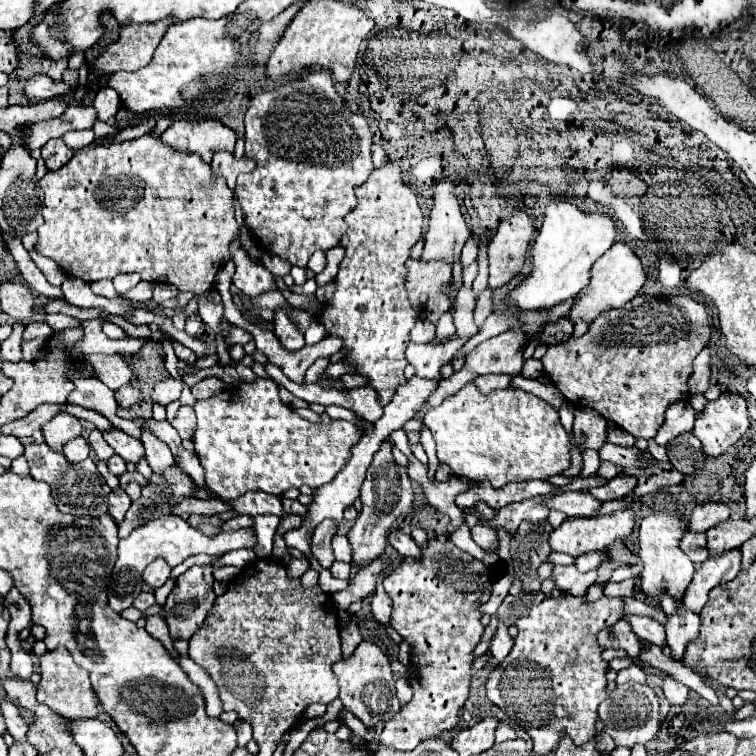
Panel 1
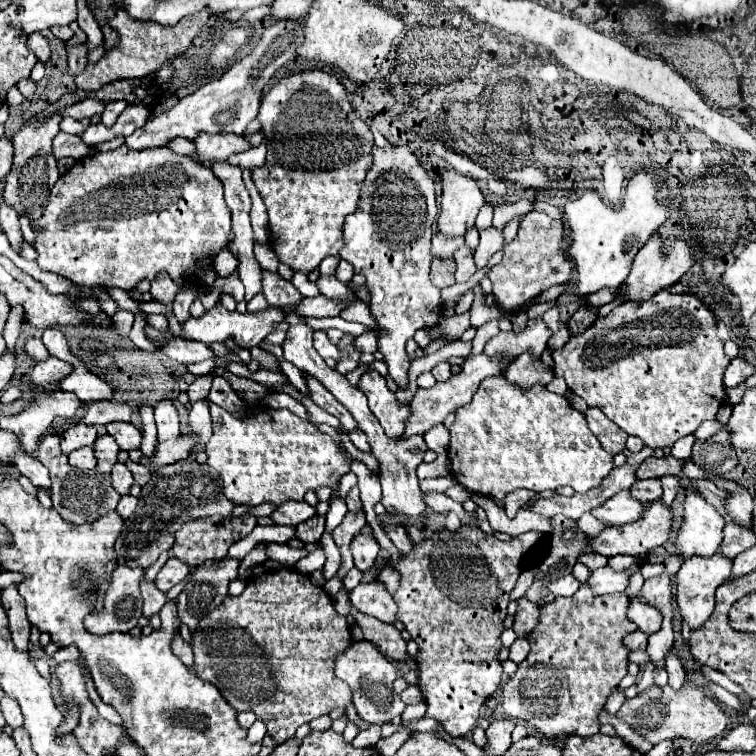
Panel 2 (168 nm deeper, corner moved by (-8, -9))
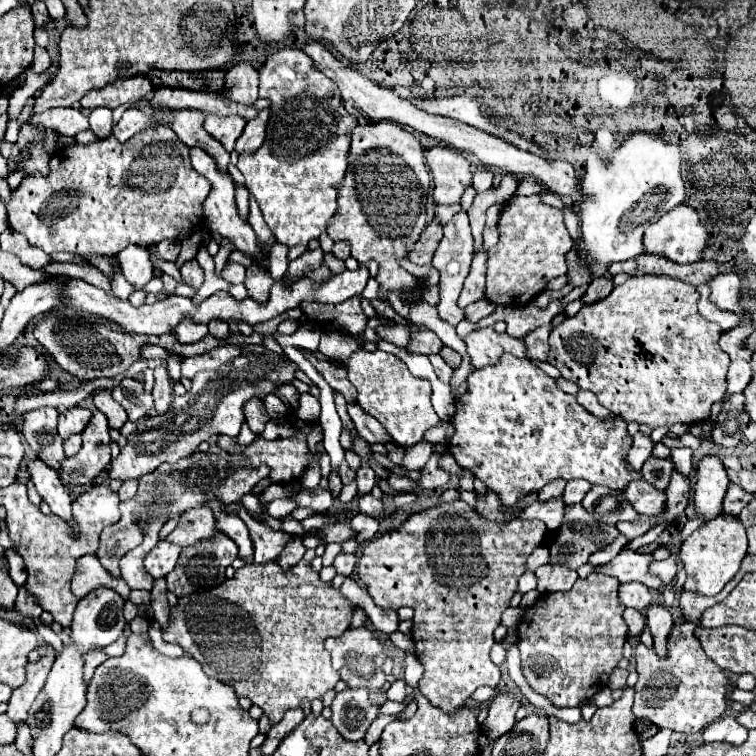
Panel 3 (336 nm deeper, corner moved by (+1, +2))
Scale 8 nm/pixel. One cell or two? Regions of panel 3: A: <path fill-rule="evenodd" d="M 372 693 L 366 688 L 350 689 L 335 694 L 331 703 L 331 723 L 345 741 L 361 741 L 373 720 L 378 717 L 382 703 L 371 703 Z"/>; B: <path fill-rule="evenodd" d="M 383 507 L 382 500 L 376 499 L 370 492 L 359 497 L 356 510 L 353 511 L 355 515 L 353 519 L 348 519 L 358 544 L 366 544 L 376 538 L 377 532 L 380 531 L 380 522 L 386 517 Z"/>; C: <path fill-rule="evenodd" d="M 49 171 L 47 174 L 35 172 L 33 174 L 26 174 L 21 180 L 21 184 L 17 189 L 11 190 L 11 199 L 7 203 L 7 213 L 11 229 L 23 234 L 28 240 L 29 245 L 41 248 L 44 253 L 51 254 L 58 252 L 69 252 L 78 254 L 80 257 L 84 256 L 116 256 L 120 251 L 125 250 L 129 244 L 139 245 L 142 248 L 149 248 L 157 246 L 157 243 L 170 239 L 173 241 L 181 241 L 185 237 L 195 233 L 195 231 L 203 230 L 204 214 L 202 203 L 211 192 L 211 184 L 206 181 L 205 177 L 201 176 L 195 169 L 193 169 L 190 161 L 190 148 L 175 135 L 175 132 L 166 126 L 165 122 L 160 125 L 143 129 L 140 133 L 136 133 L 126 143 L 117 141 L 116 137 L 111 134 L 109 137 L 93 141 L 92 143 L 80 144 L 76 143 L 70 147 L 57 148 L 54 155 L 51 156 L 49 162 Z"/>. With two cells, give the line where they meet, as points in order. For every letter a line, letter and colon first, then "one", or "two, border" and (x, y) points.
A: one
B: two, border (356, 510), (374, 516), (380, 521)
C: one

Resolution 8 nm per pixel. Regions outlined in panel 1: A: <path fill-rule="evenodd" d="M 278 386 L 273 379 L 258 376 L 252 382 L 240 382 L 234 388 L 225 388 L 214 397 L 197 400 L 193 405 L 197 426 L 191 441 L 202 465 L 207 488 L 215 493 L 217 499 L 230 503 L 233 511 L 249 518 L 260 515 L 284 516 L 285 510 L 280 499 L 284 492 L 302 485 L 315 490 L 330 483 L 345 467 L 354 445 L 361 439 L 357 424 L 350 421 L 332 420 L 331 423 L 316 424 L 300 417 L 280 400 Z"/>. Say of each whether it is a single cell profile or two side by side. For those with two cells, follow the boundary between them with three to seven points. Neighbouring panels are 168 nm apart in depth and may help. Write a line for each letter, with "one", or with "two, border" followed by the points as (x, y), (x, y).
A: two, border (280, 496), (261, 490), (250, 490), (229, 502)

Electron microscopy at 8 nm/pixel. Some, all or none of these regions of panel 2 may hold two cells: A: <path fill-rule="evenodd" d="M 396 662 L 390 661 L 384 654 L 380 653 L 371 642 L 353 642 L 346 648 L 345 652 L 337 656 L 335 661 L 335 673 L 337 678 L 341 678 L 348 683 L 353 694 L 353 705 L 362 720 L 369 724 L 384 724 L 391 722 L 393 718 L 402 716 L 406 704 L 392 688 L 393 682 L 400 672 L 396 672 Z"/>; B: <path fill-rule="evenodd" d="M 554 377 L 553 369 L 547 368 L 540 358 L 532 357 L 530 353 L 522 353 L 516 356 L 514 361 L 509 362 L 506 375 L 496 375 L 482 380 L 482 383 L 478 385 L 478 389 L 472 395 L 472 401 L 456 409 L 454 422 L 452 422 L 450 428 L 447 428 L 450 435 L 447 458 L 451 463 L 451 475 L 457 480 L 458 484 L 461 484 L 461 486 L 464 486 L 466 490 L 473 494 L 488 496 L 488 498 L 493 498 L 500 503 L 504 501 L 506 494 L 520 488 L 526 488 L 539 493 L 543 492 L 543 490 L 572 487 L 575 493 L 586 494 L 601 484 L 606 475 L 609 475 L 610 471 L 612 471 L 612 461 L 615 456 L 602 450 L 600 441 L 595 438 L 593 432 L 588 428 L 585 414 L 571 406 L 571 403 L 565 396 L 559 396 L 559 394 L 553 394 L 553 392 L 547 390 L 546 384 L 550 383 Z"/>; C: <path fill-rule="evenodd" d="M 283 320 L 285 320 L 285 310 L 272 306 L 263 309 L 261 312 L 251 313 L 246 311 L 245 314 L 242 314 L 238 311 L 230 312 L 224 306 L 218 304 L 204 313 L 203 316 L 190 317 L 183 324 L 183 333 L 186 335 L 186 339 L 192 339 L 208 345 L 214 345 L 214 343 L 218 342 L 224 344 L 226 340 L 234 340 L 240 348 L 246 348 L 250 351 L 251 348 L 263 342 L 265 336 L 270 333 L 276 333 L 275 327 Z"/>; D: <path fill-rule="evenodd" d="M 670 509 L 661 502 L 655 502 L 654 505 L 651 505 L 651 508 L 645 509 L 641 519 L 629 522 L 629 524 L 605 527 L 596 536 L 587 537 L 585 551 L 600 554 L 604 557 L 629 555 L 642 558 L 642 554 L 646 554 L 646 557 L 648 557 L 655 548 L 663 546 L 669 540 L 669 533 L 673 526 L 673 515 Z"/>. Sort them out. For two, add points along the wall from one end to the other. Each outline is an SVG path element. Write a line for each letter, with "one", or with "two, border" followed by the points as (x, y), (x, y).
A: one
B: two, border (505, 375), (504, 378), (508, 382), (522, 390), (528, 390), (537, 384), (544, 386)
C: one
D: one

